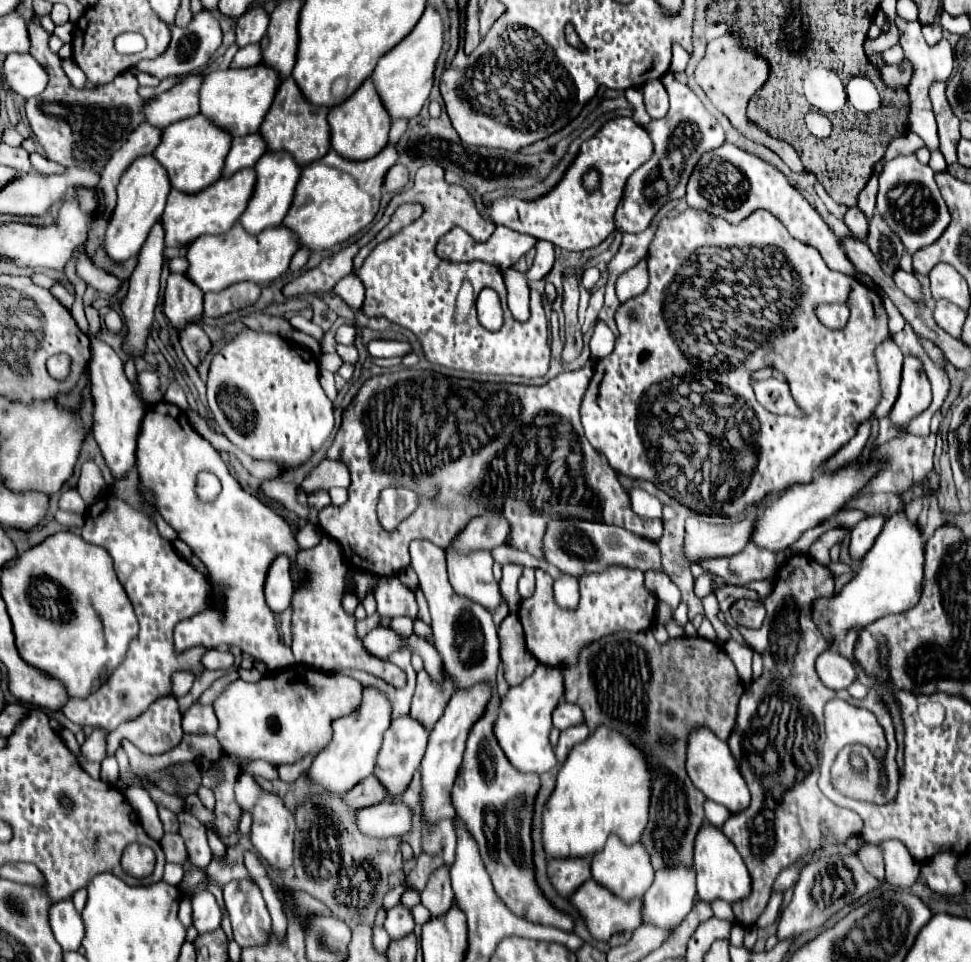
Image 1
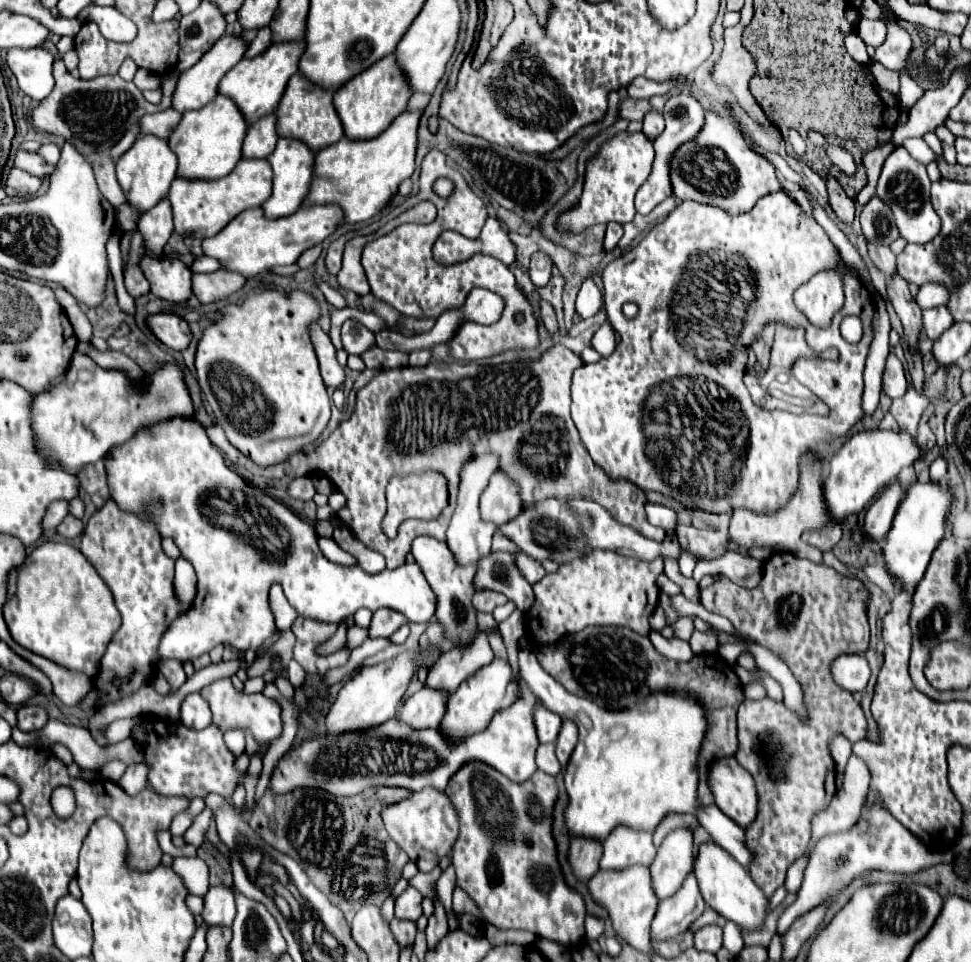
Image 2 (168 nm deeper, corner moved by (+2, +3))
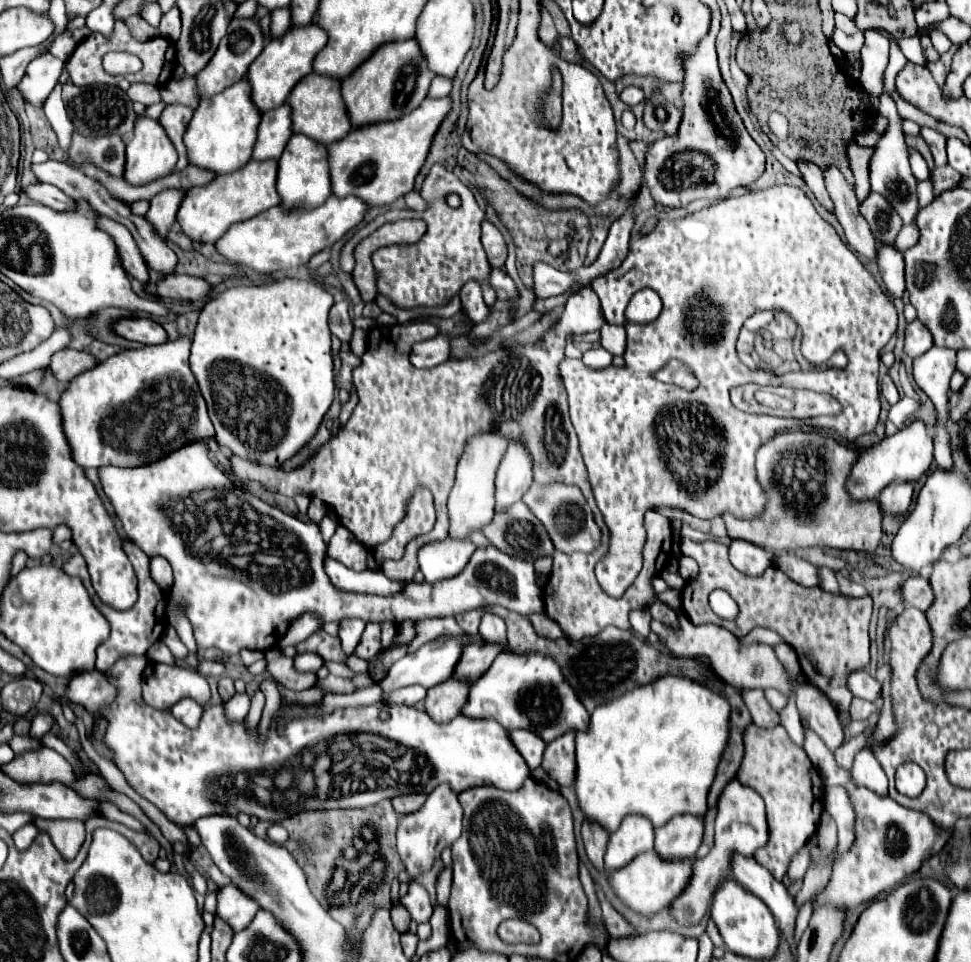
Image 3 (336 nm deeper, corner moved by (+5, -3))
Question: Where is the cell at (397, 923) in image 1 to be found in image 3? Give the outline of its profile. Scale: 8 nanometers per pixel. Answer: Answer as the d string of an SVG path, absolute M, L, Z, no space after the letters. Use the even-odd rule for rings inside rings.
M411 881L409 893L401 899L401 905L411 913L411 919L415 919L417 923L431 919L433 905L431 905L427 889L419 881Z

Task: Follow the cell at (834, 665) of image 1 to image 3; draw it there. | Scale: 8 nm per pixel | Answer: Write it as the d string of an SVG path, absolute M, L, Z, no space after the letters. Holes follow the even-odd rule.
M855 671L849 675L849 689L855 697L875 703L881 697L881 683L873 679L867 671Z

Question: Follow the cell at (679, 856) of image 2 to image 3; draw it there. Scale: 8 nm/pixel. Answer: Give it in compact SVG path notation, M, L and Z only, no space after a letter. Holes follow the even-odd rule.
M677 815L655 829L655 851L667 859L695 857L705 829L705 817Z

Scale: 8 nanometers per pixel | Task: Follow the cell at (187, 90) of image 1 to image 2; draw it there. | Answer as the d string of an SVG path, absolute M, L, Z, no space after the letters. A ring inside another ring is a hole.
M222 37L194 67L190 67L188 71L180 75L174 97L172 97L172 109L184 113L184 111L200 109L208 105L216 97L218 81L224 77L226 71L230 71L244 57L244 51L246 51L246 43L240 37Z

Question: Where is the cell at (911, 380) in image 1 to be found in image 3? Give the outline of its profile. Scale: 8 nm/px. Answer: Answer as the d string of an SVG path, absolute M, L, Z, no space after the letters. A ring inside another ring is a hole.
M877 243L877 265L879 265L879 273L885 281L887 291L895 297L901 297L903 291L905 291L905 279L903 279L905 261L903 261L903 255L893 245Z

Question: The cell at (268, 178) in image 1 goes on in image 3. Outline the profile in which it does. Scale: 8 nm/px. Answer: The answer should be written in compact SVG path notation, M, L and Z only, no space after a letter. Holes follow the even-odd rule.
M301 133L293 135L279 159L279 177L277 191L281 195L281 205L287 209L307 205L317 207L325 203L331 195L331 173L329 173L329 153L327 145L317 145L317 141L309 141L309 137L301 137Z

